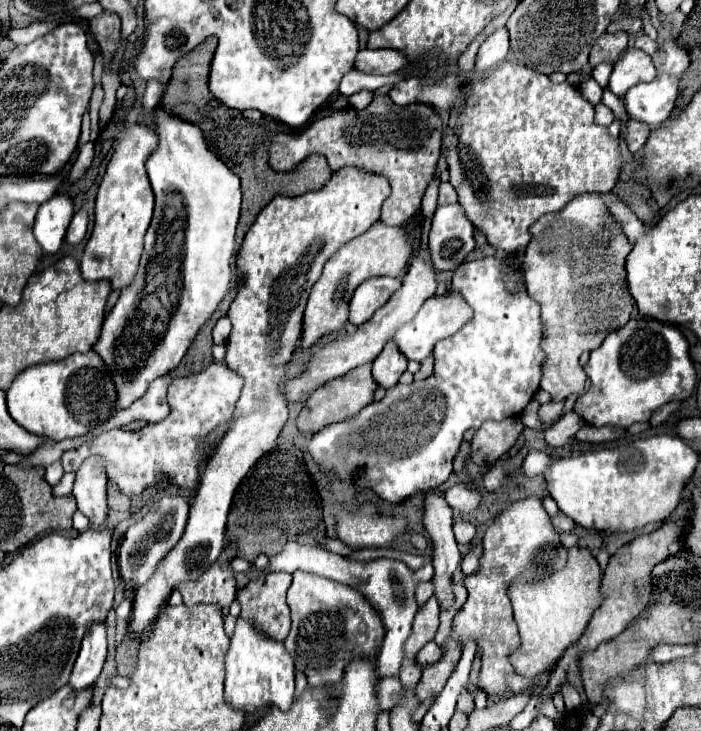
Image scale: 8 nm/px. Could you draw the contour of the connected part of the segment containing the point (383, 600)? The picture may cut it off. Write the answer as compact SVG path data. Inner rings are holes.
M287 542L283 552L269 558L269 564L263 568L263 574L269 574L269 572L289 572L291 574L295 570L311 572L317 576L325 576L325 578L349 584L367 596L367 600L373 604L373 608L379 610L383 624L385 624L385 630L387 630L379 658L377 658L379 672L383 678L385 676L399 676L399 666L403 660L403 644L405 644L407 636L411 634L411 622L419 610L413 590L415 590L417 582L430 581L433 578L432 562L425 562L425 565L417 572L411 572L411 570L407 570L407 566L403 562L389 560L389 558L377 558L371 562L353 562L353 560L347 560L339 554L331 554L319 546L303 546L297 542ZM393 570L395 570L397 582L391 584Z

